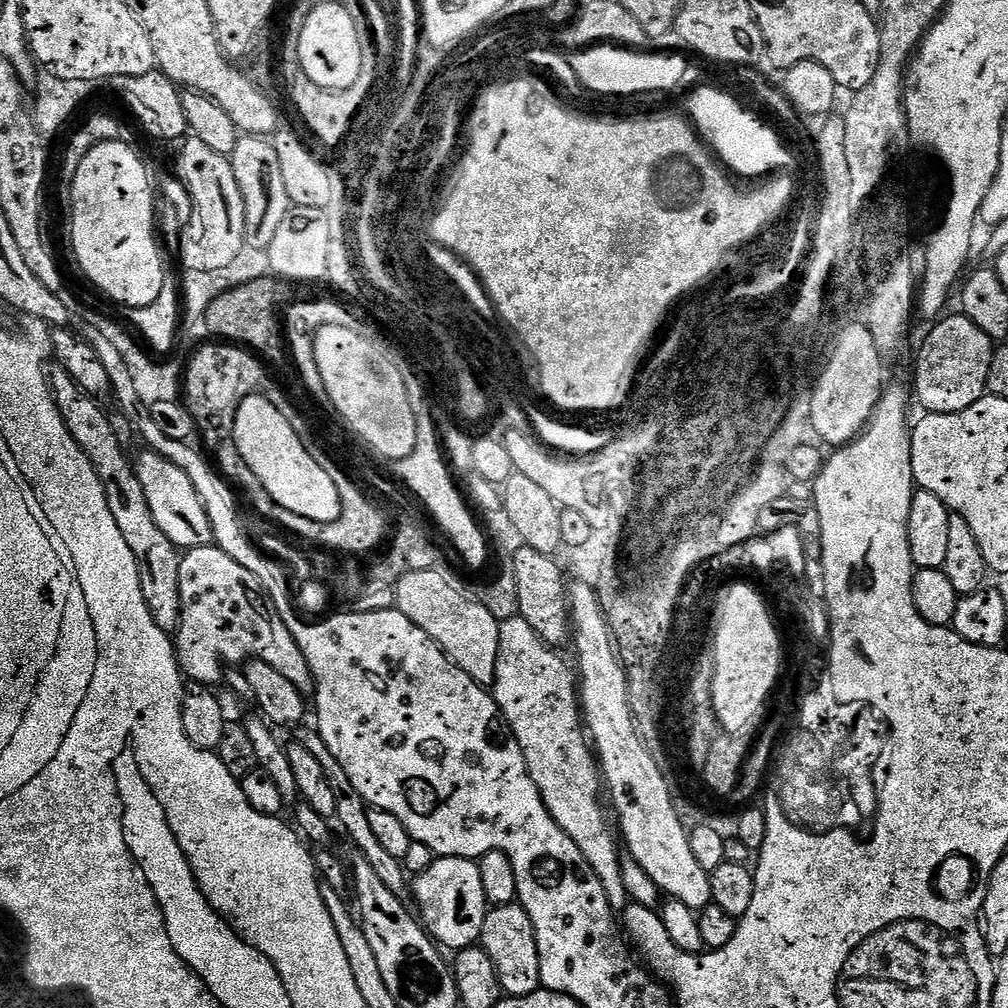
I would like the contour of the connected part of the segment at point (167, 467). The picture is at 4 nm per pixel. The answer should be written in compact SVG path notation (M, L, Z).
M144 450L140 457L135 457L134 467L146 494L146 503L150 505L150 514L154 514L158 530L170 538L173 546L178 550L209 547L213 543L210 518L206 514L206 506L202 506L202 498L198 498L198 490L194 490L194 482L190 482L174 462L151 450Z

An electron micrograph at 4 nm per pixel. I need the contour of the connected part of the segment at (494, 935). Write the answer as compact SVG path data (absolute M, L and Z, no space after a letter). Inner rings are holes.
M520 903L497 904L489 910L482 922L478 944L494 964L504 996L525 996L541 991L540 959L534 926L530 922L530 914L526 914Z

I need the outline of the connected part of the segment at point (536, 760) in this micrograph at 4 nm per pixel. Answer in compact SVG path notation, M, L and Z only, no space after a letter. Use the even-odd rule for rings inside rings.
M515 618L503 621L500 625L500 657L496 667L496 683L494 695L500 713L508 723L508 729L514 734L518 746L522 746L522 754L526 758L526 766L530 770L530 778L538 786L548 807L549 814L558 822L558 826L582 850L586 862L598 874L602 882L602 890L606 890L606 898L610 902L613 913L623 913L630 903L626 894L626 886L622 882L620 861L622 852L616 849L616 840L612 837L612 828L604 817L604 808L600 805L602 796L602 776L598 771L597 761L594 759L593 749L586 739L585 729L582 727L582 708L578 703L578 680L568 669L568 664L559 656L559 651L553 650L543 640L530 630L525 620Z

